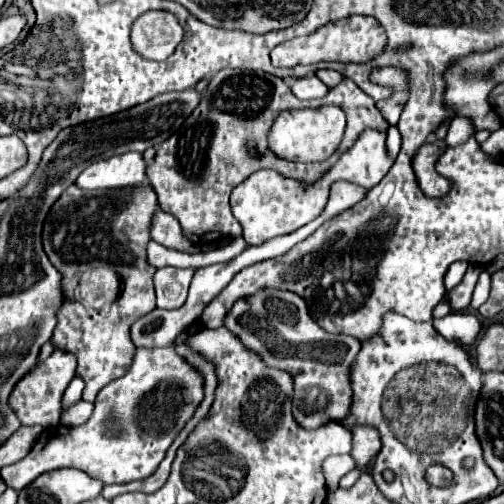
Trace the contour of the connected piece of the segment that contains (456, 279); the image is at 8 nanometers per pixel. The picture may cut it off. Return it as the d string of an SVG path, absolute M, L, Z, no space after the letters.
M453 262L453 264L449 266L449 270L447 270L447 278L445 278L445 286L447 286L447 290L455 288L455 286L463 280L467 266L469 266L467 262Z

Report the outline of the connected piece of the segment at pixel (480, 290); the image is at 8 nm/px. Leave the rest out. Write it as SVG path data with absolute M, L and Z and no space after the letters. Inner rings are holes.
M483 270L479 276L479 282L475 286L475 292L473 292L473 302L471 302L473 310L477 310L489 298L489 282L491 282L491 274L487 270Z

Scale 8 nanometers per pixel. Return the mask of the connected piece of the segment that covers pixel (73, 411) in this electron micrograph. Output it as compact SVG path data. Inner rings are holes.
M79 400L75 406L71 406L71 408L61 416L61 422L63 422L65 426L81 426L81 424L85 424L85 422L91 418L93 408L95 408L95 406L93 406L91 402Z

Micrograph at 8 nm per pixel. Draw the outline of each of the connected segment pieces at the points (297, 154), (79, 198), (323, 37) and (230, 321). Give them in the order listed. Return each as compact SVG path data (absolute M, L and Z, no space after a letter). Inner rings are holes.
M327 104L319 108L303 108L303 110L283 110L275 118L269 130L267 136L269 150L283 160L295 160L295 162L325 160L333 154L333 150L341 142L345 125L345 112L335 104Z
M73 184L53 204L45 220L43 248L51 264L61 270L63 290L67 290L67 302L59 312L59 322L51 342L55 348L73 352L77 356L77 376L85 380L83 398L87 400L95 398L97 392L111 380L125 374L135 354L129 328L137 318L155 308L155 292L151 282L155 268L147 264L145 246L151 240L147 226L151 222L151 214L155 214L157 208L157 198L151 186L143 186L143 190L131 192L79 190ZM93 262L99 262L99 266L117 268L117 276L121 280L121 292L117 300L103 308L91 308L79 296L79 278Z
M351 16L351 18L339 20L339 22L325 24L307 36L293 38L293 40L279 44L271 52L271 60L275 66L281 66L281 68L297 66L297 64L317 64L321 60L369 62L371 58L375 58L375 54L379 54L379 50L383 50L383 46L385 46L385 34L383 34L383 28L379 26L379 22L375 18Z
M263 288L247 298L241 298L227 312L223 326L235 332L245 346L261 354L267 366L291 372L295 382L293 416L307 428L317 428L327 422L343 422L351 412L351 364L355 362L361 342L343 334L329 334L311 320L307 304L301 296L289 290Z

